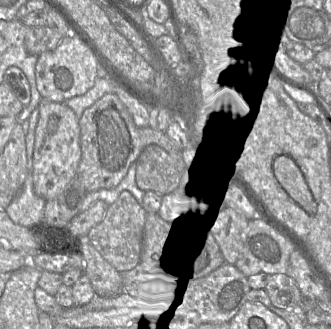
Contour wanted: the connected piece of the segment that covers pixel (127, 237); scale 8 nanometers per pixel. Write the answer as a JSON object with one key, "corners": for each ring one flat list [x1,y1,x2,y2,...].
{"corners":[[128,191,108,206,104,218,90,229,88,236,99,253,120,273,139,265,142,234,146,220,143,206]]}

